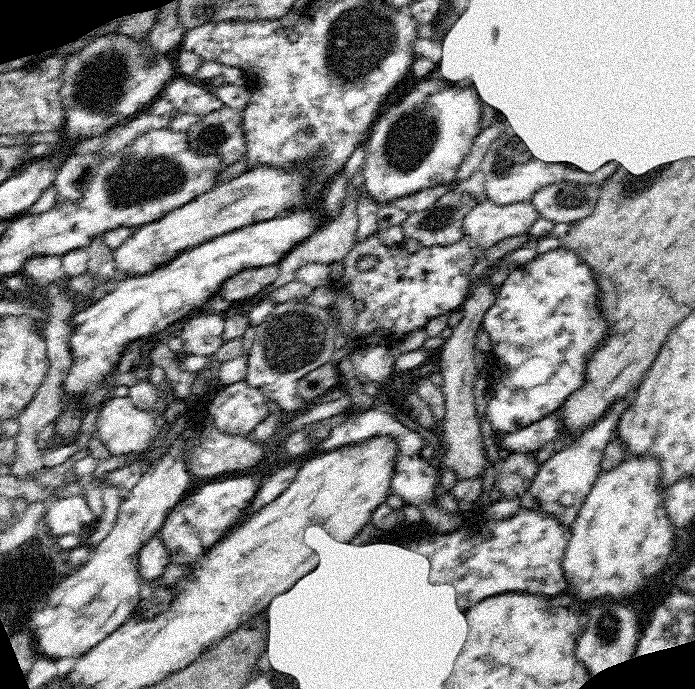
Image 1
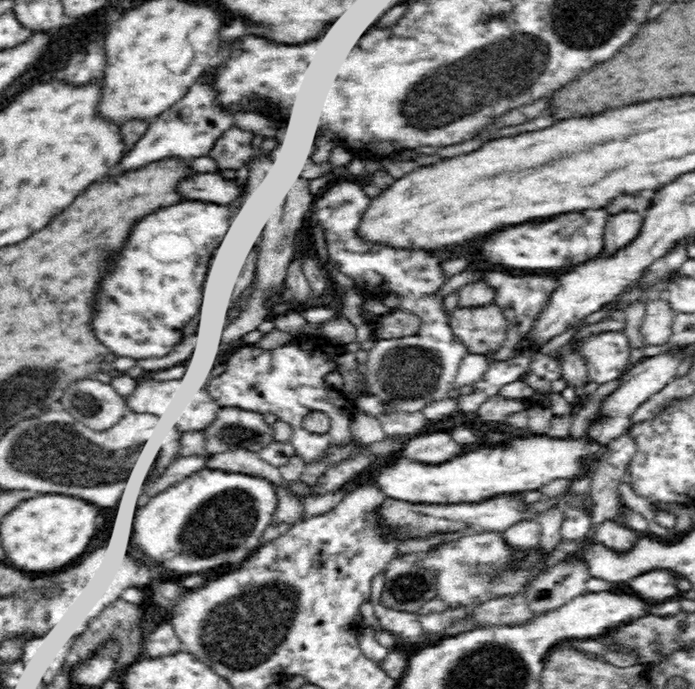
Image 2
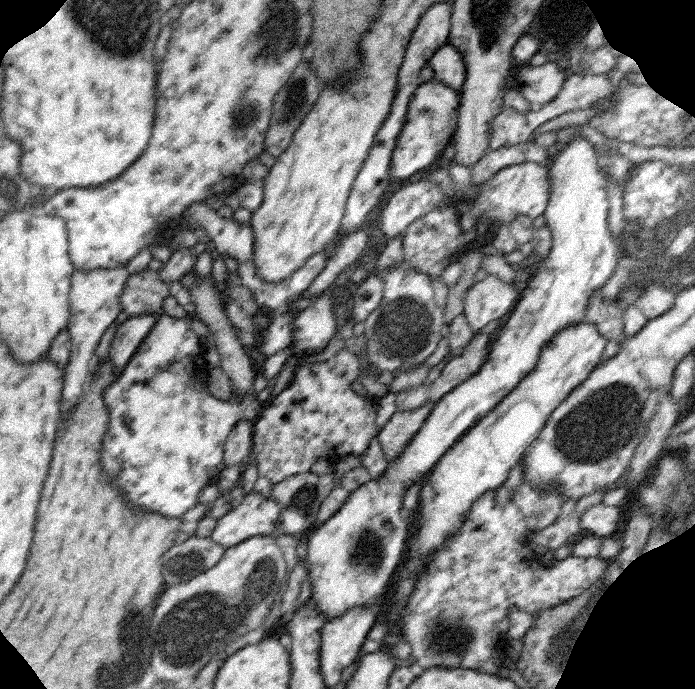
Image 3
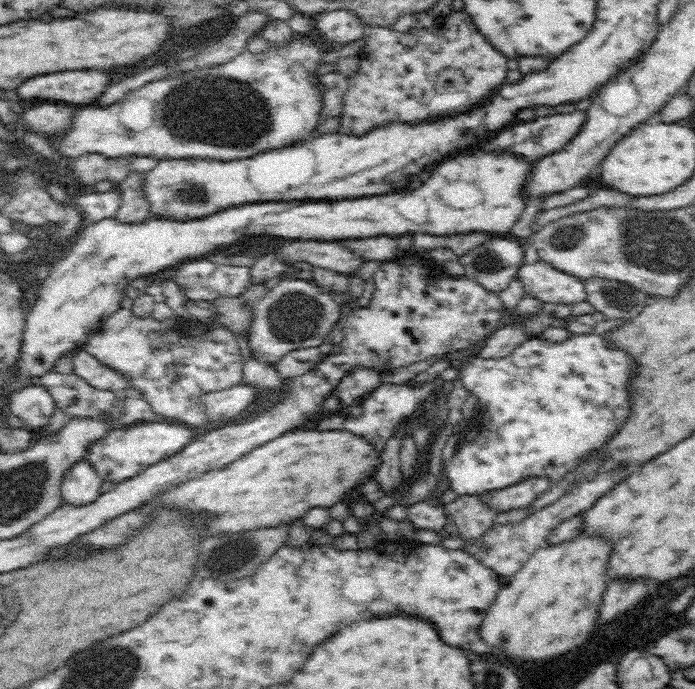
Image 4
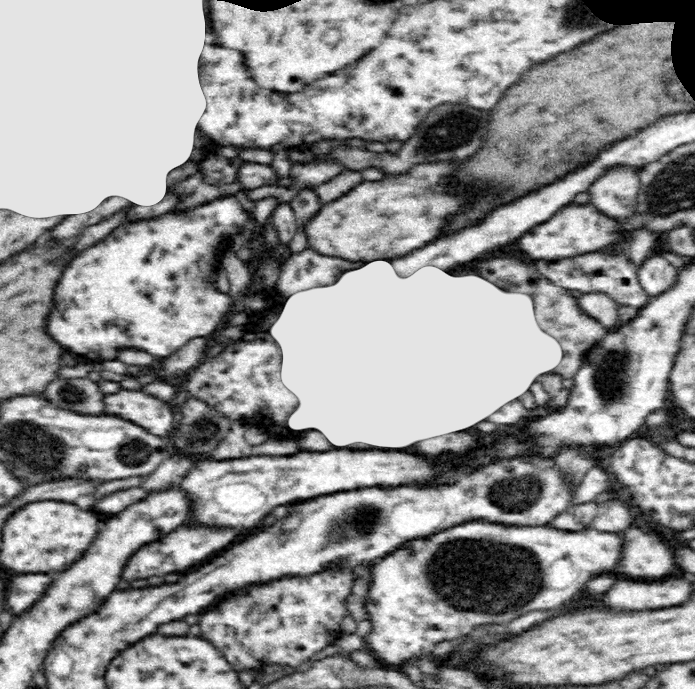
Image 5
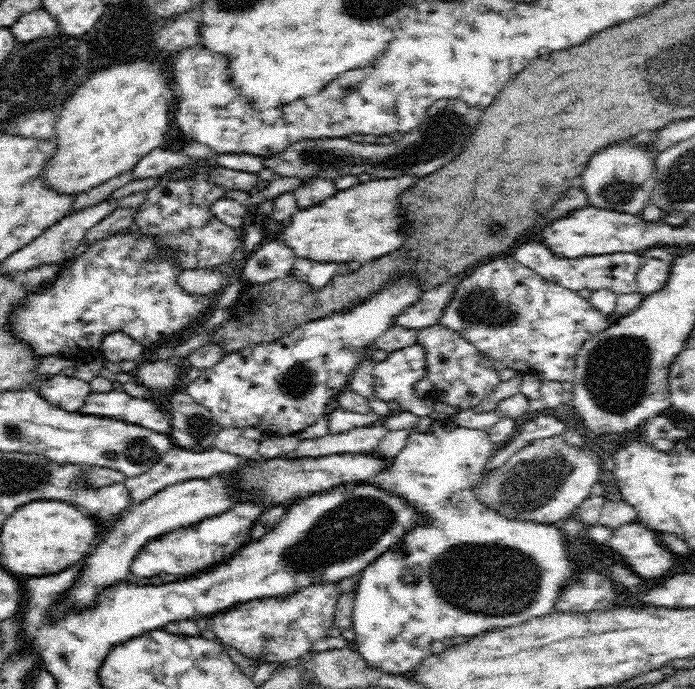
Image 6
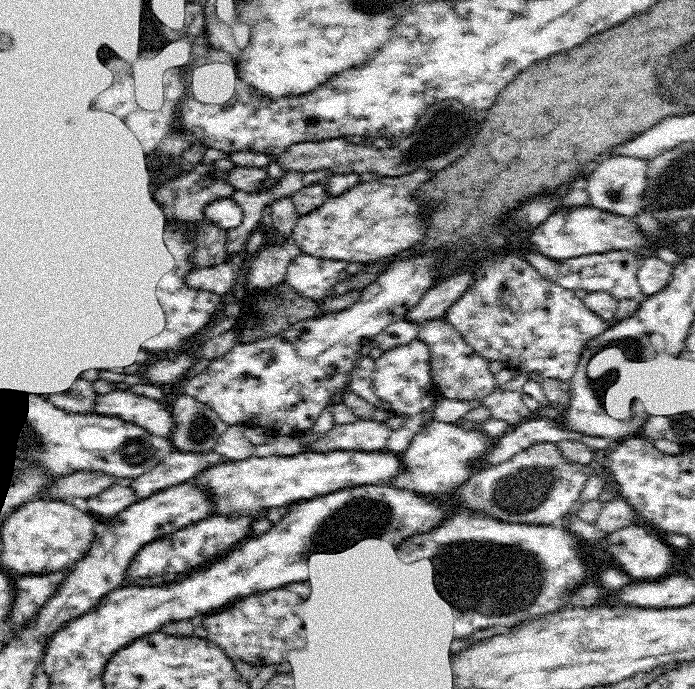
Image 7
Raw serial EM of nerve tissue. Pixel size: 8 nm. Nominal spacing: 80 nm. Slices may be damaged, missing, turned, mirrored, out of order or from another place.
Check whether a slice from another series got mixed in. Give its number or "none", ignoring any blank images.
none

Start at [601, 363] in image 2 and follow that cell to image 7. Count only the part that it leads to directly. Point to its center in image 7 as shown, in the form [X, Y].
[512, 315]

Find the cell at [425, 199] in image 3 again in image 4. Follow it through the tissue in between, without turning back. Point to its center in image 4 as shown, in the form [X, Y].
[221, 403]

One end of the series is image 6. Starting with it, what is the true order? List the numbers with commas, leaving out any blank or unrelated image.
6, 7, 5, 4, 3, 1, 2

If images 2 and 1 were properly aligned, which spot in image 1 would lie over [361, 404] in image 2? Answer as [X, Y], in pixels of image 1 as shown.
[330, 296]

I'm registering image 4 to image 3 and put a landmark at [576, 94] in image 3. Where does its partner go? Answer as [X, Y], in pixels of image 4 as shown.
[9, 371]

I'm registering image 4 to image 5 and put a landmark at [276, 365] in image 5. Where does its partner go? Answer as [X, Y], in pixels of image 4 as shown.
[419, 325]

